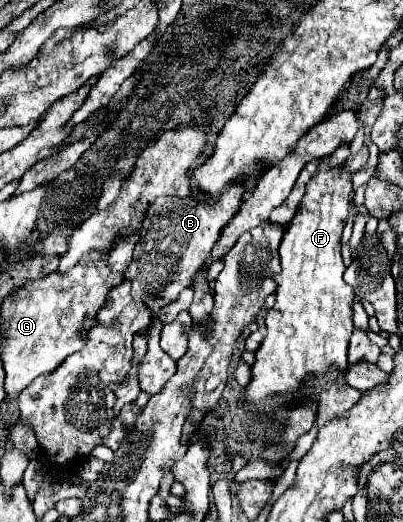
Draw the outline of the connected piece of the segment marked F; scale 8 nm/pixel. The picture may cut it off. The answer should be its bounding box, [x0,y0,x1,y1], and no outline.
[245,161,355,405]

